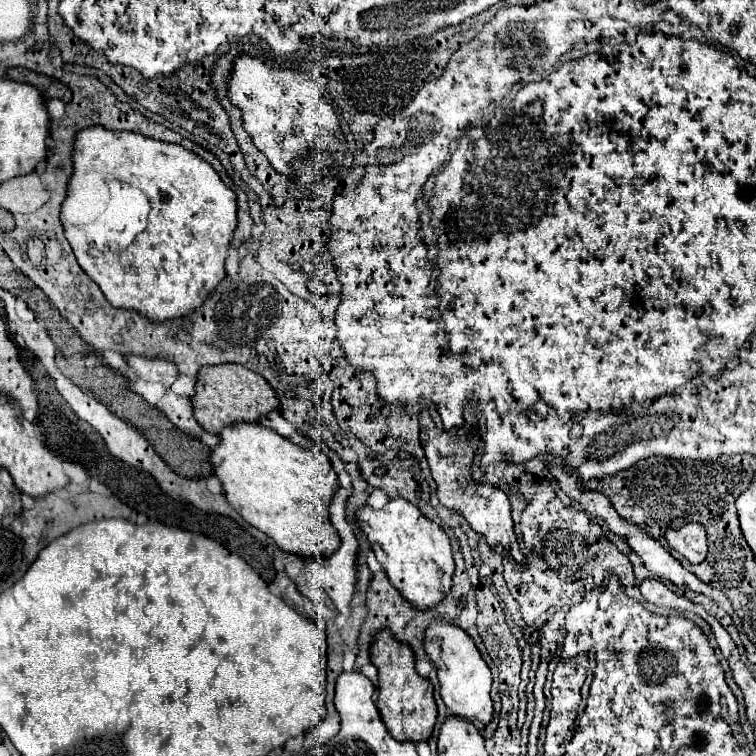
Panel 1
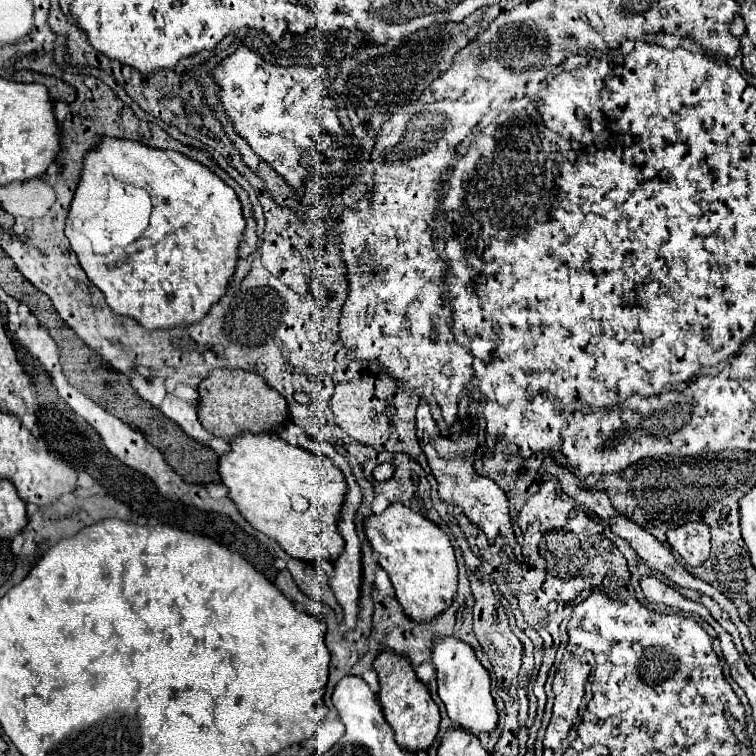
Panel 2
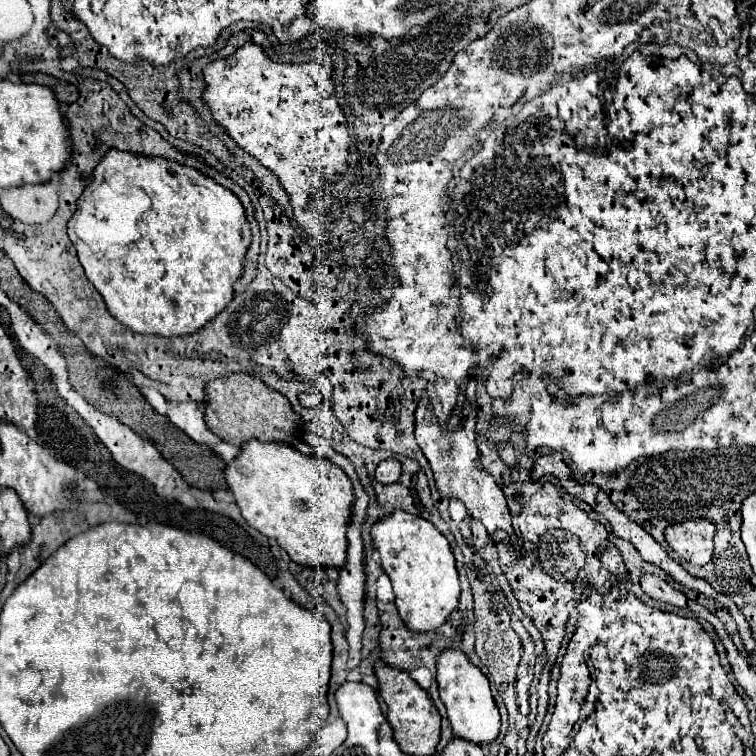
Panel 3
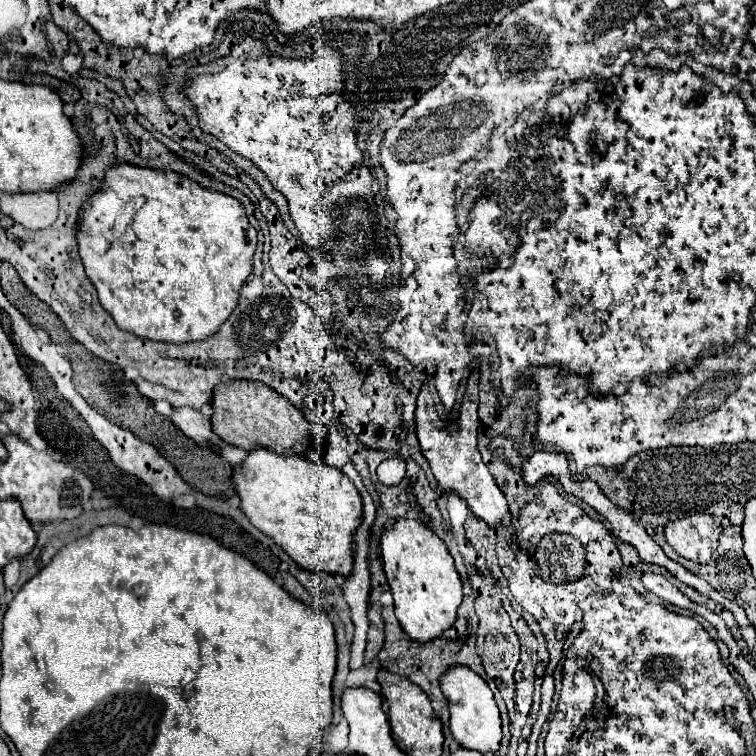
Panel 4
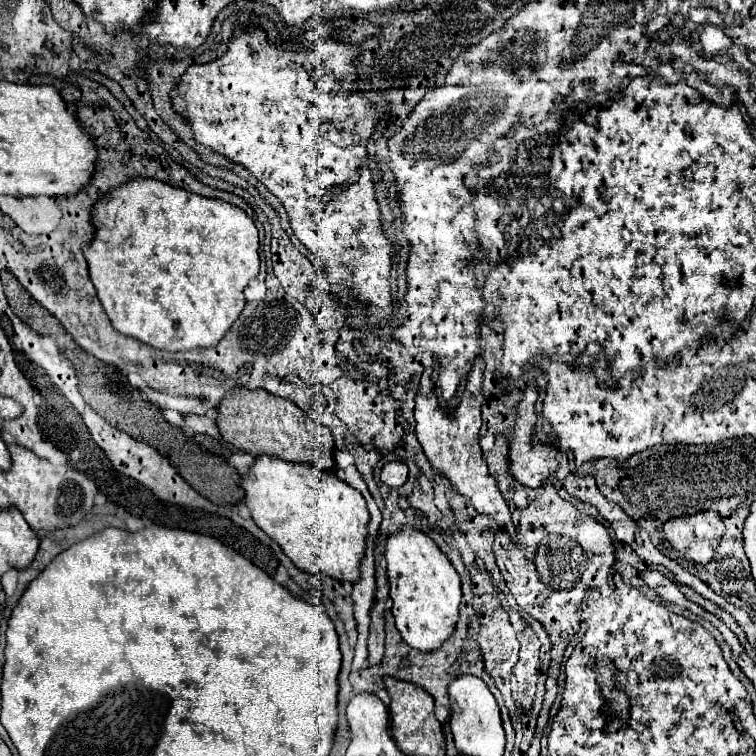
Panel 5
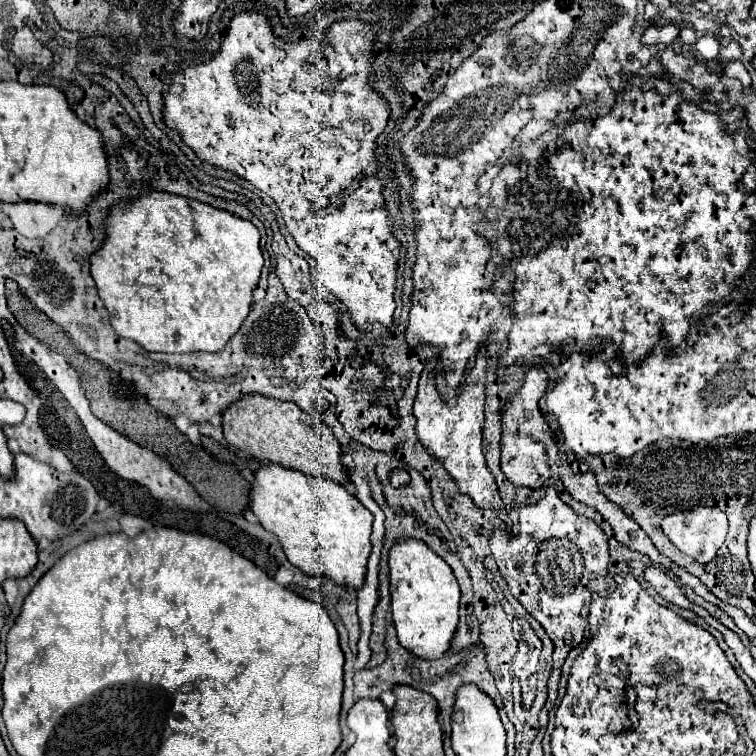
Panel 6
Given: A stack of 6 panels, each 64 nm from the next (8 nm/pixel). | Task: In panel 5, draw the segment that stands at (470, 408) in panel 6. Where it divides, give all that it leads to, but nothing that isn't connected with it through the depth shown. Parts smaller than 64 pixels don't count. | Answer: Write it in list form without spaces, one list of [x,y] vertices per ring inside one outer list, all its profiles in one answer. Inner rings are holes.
[[[478,358],[474,362],[474,368],[468,374],[464,396],[460,396],[460,402],[456,408],[440,408],[438,398],[434,396],[432,380],[430,380],[430,368],[426,368],[420,376],[420,390],[416,394],[416,436],[422,444],[424,454],[428,456],[430,464],[438,468],[442,476],[446,476],[452,486],[466,498],[472,500],[472,506],[480,514],[488,514],[496,518],[500,524],[510,522],[510,510],[496,486],[496,480],[490,476],[488,466],[482,458],[482,450],[478,444],[478,432],[482,426],[482,416],[480,416],[480,406],[484,404],[482,396],[482,372],[484,372],[484,362]]]

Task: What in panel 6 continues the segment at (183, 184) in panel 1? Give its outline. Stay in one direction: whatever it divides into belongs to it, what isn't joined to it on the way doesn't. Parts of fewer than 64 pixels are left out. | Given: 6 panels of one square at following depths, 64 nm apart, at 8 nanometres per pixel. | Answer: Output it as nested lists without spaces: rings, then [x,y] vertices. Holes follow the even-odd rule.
[[[148,192],[148,196],[140,196],[136,204],[120,204],[118,208],[112,210],[112,216],[108,216],[108,240],[92,256],[92,278],[96,280],[98,296],[102,298],[110,314],[112,328],[116,330],[118,336],[134,340],[148,352],[220,352],[228,344],[228,340],[240,330],[240,326],[244,324],[244,320],[252,310],[252,292],[258,286],[262,266],[264,266],[264,256],[260,252],[260,232],[252,222],[202,202],[184,200],[182,196],[176,194]]]

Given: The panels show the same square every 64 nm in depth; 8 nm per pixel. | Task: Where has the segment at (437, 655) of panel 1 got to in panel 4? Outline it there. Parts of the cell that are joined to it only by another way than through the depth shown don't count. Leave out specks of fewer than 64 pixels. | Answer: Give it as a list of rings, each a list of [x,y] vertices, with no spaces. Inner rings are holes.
[[[452,668],[452,672],[446,672],[440,686],[450,706],[450,730],[454,740],[462,748],[476,750],[480,754],[496,754],[500,750],[502,740],[500,712],[486,680],[472,672],[470,668]]]

